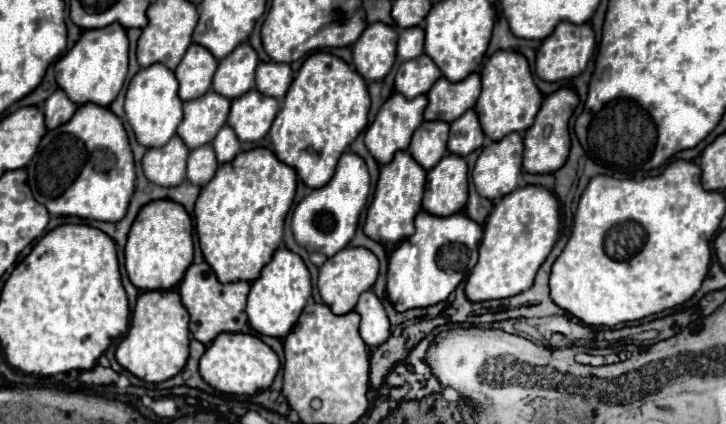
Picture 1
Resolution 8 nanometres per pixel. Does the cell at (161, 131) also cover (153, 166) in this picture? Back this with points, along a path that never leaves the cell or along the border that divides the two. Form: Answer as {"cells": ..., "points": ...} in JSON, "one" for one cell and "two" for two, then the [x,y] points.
{"cells":"two","points":[[147,149],[160,148],[161,146],[167,145],[168,141],[171,141],[172,137],[174,137],[175,134],[177,134]]}

